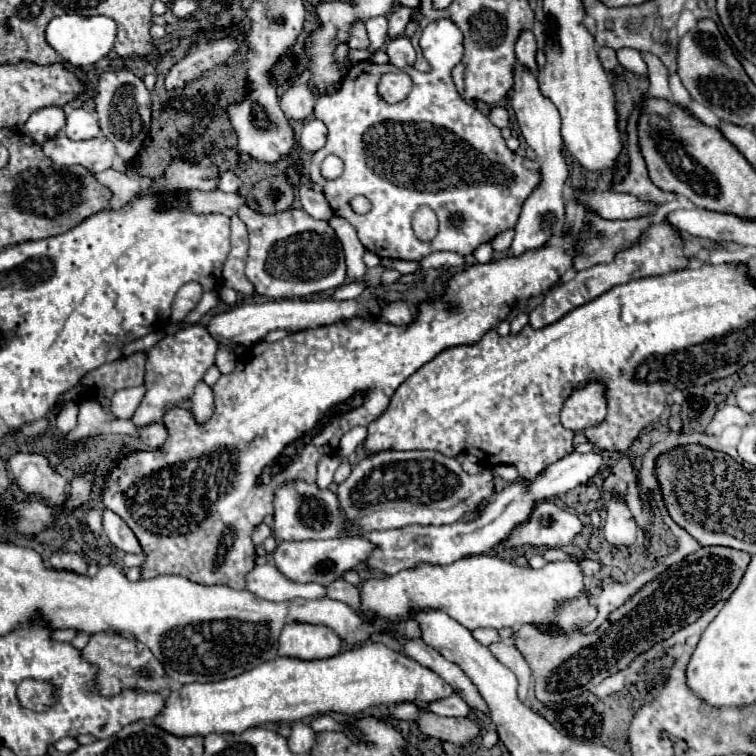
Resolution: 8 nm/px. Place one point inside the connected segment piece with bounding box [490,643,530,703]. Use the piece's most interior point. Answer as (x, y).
(506, 652)

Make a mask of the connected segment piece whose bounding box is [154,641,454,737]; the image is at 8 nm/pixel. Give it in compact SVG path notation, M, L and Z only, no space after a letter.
M360 643L348 651L342 651L334 657L326 659L294 659L294 657L278 657L266 661L238 677L222 679L216 683L190 683L182 685L176 691L170 691L166 697L164 711L154 719L154 723L168 733L178 737L188 735L210 735L210 733L242 733L250 727L264 725L264 723L294 723L312 719L316 715L340 713L340 715L356 715L370 707L378 705L392 705L392 703L430 703L444 697L450 697L454 691L452 687L432 669L420 665L418 661L410 659L408 655L390 649L384 643Z

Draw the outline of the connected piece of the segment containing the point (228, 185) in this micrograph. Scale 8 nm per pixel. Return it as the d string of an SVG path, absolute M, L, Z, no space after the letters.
M220 171L220 179L218 179L218 189L226 191L226 193L234 193L240 189L240 179L232 173L232 171Z

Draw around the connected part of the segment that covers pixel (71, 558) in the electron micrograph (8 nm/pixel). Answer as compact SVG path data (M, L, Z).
M70 551L54 553L50 557L50 565L52 569L58 569L58 571L74 571L78 575L86 575L86 561L78 553L70 553Z

